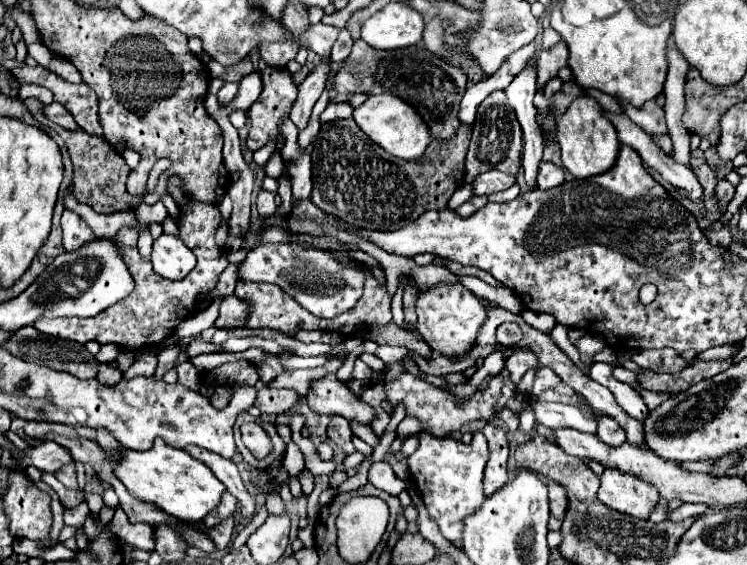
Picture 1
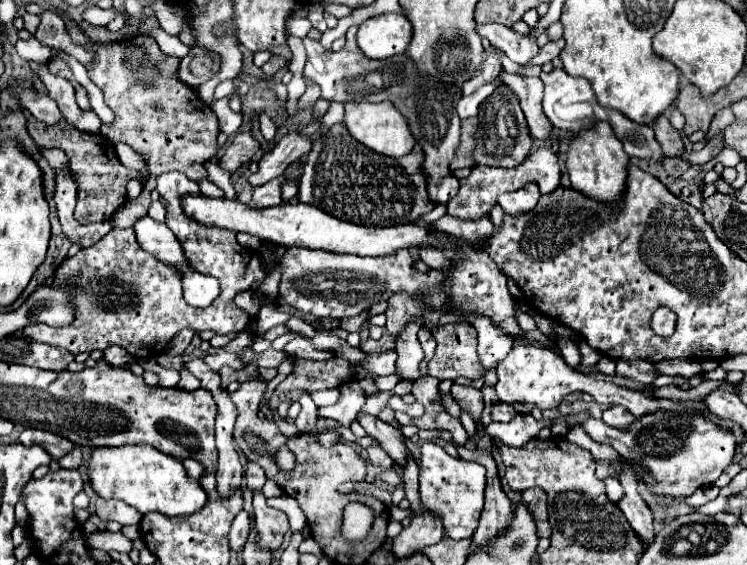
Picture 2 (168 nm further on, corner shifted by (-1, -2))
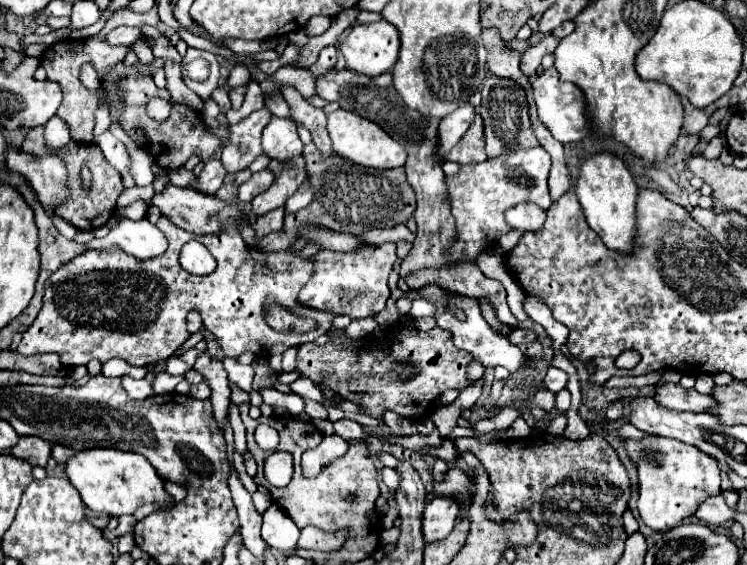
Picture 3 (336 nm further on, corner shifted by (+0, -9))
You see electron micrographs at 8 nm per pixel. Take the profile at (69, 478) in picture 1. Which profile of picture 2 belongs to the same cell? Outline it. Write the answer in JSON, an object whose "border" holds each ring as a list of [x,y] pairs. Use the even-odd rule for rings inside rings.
{"border":[[[75,447],[75,449],[73,449],[69,455],[65,455],[65,457],[59,461],[61,468],[65,469],[77,469],[81,463],[83,463],[83,457],[81,457],[79,447]]]}

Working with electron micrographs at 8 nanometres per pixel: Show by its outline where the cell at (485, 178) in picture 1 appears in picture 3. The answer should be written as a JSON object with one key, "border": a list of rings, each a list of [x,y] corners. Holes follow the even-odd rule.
{"border":[[[540,146],[528,150],[510,150],[496,158],[478,164],[464,164],[454,176],[446,176],[446,194],[452,216],[456,220],[456,238],[448,250],[448,262],[476,260],[482,250],[488,250],[502,234],[512,228],[504,220],[504,212],[516,204],[532,202],[548,210],[552,200],[548,194],[548,152]]]}

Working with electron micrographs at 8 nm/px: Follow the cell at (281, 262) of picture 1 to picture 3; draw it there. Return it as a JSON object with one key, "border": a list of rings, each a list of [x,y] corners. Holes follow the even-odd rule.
{"border":[[[386,242],[380,246],[360,246],[354,252],[332,252],[320,250],[314,256],[314,276],[306,284],[298,300],[312,308],[336,310],[336,314],[348,314],[352,318],[376,316],[384,310],[384,300],[388,300],[388,274],[396,262],[396,246]]]}

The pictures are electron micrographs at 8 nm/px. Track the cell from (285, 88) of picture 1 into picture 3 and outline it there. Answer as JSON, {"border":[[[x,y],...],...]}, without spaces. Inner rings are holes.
{"border":[[[212,158],[212,160],[208,160],[208,162],[204,164],[204,170],[196,176],[196,180],[192,182],[192,188],[212,196],[212,194],[216,194],[216,190],[222,186],[224,176],[226,176],[226,172],[224,172],[220,160],[218,160],[218,158]]]}

